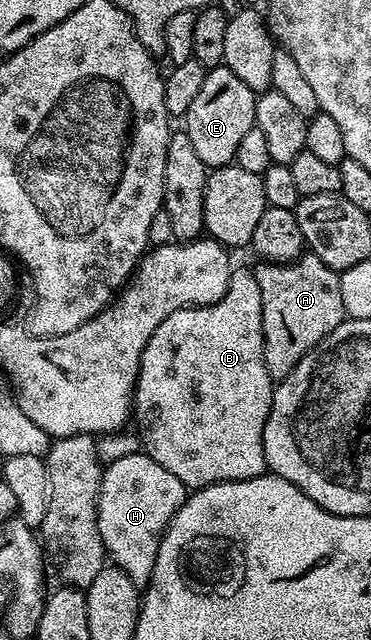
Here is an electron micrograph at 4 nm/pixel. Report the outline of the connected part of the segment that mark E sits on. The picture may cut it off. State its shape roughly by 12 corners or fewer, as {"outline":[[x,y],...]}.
{"outline":[[207,72],[184,131],[207,167],[229,165],[255,128],[256,94]]}

